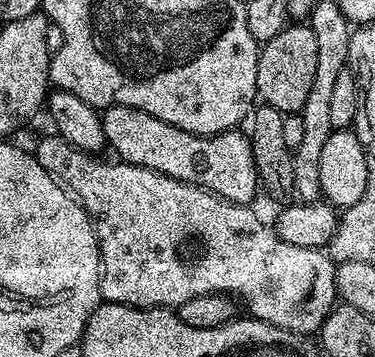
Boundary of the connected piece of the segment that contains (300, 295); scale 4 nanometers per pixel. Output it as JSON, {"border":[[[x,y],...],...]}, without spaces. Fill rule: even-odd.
{"border":[[[49,133],[49,138],[44,138],[34,149],[34,157],[42,168],[61,186],[67,188],[72,197],[80,203],[80,206],[88,214],[88,219],[92,221],[92,229],[96,231],[96,242],[100,245],[100,297],[104,302],[113,302],[123,306],[136,306],[140,310],[158,310],[161,308],[177,308],[186,304],[187,301],[194,300],[195,297],[204,297],[207,294],[221,294],[231,296],[233,299],[244,301],[244,306],[249,315],[259,318],[262,322],[268,322],[272,326],[277,326],[283,330],[289,330],[295,334],[312,336],[319,331],[320,325],[328,318],[333,306],[337,305],[336,296],[336,266],[327,253],[320,248],[302,248],[298,244],[286,244],[276,234],[271,225],[268,226],[255,214],[248,204],[237,204],[226,202],[219,198],[217,194],[212,194],[209,190],[203,190],[201,186],[190,186],[187,182],[179,182],[173,178],[167,178],[165,174],[154,172],[150,168],[132,166],[129,162],[119,160],[103,162],[103,157],[93,156],[74,148],[65,138],[59,134]]]}

